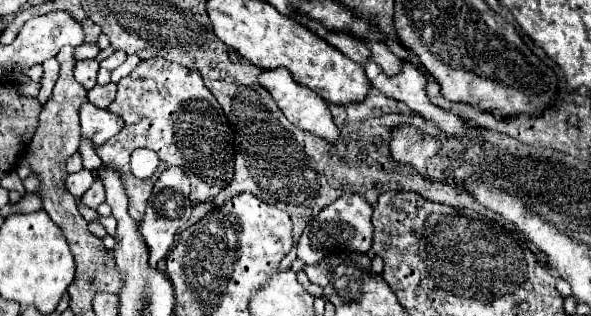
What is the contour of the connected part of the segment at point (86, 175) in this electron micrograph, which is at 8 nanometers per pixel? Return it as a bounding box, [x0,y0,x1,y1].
[68,170,96,198]

